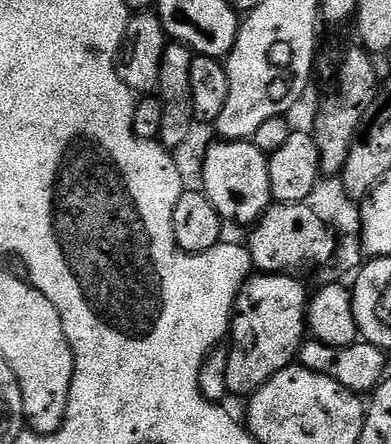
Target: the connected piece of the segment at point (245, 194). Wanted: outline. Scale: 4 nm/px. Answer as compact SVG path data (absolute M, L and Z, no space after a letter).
M252 141L217 142L207 149L202 159L201 190L227 224L239 223L243 229L249 228L258 222L272 202L272 181L268 181L270 160Z

